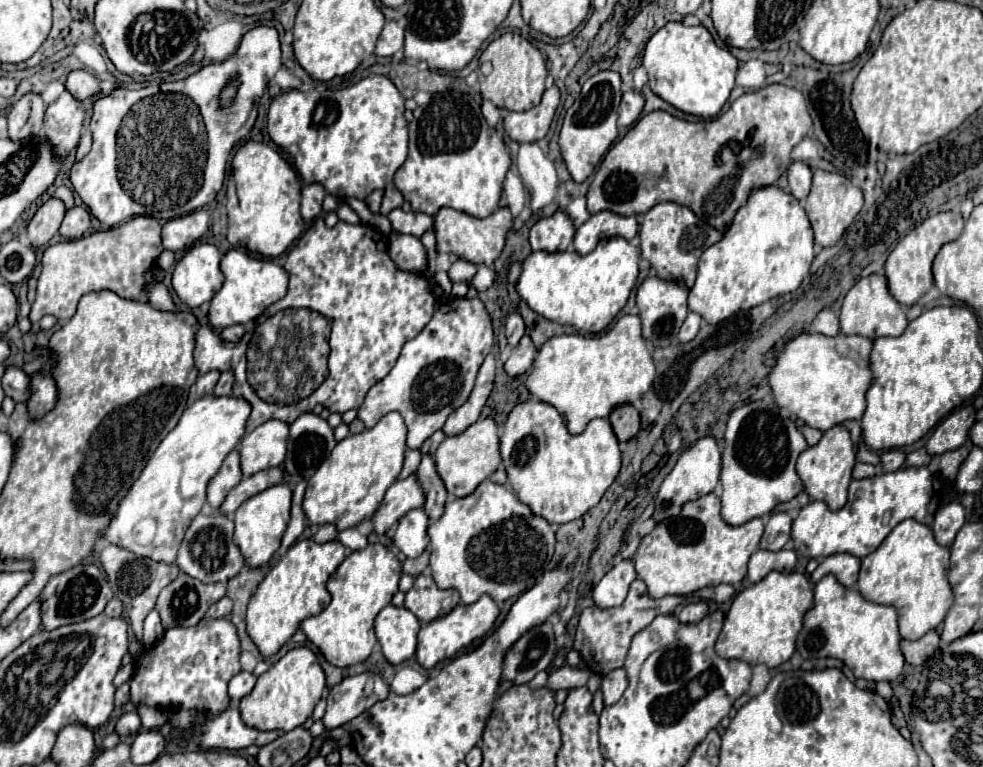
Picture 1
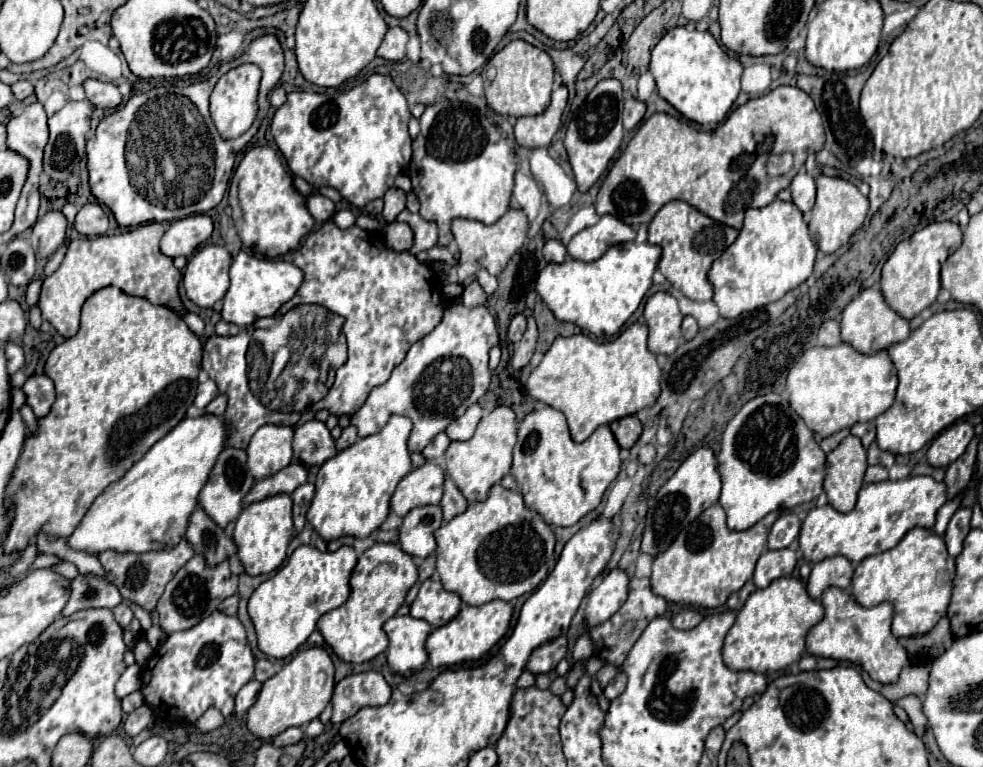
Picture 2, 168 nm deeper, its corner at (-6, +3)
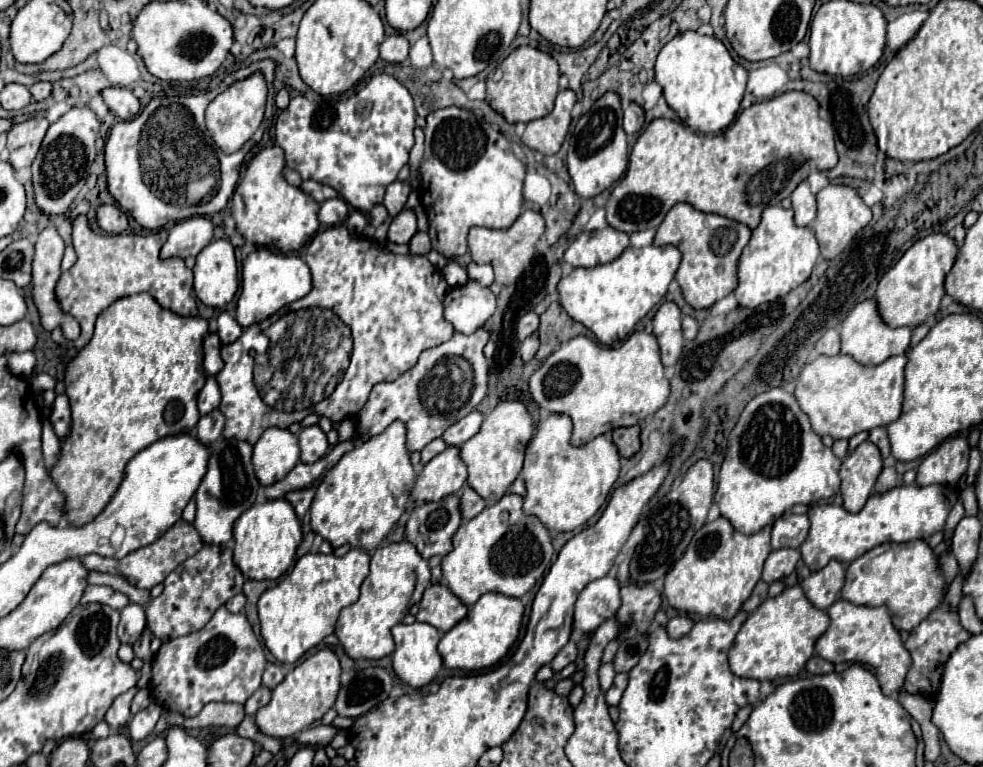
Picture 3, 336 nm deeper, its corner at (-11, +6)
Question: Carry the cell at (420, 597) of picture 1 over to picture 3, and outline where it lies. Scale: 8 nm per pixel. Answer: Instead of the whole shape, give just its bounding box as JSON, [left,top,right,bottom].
[419,584,467,632]

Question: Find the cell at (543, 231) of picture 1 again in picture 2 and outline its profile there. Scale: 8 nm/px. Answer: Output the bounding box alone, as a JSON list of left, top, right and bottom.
[542,239,566,261]

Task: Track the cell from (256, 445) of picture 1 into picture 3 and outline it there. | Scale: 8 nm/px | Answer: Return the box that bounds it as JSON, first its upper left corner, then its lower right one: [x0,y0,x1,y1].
[253,428,299,486]

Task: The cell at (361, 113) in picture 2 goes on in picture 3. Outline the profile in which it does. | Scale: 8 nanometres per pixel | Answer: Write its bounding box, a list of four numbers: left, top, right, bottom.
[275,74,415,212]

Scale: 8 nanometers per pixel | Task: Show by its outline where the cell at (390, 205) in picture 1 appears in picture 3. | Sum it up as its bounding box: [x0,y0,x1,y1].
[385,182,407,216]

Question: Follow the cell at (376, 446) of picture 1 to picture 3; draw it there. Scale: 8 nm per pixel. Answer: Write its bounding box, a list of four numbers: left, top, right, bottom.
[311,422,415,552]

